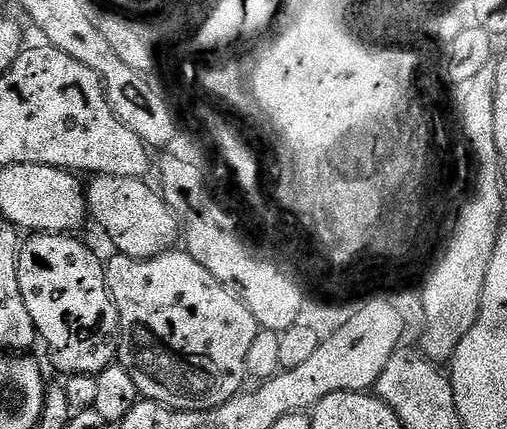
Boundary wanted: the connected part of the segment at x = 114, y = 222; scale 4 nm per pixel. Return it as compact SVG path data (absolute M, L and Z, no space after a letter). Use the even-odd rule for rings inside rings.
M95 175L87 183L88 212L121 254L137 260L157 258L177 245L182 231L174 212L164 202L159 189L147 186L144 178Z

